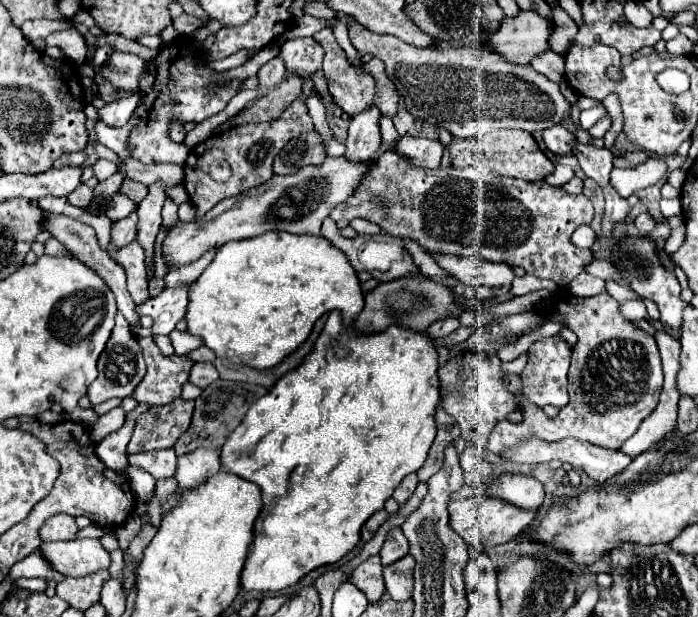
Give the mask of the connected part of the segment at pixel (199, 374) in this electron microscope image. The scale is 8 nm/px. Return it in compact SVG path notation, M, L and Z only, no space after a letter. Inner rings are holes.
M196 363L192 367L192 373L190 373L190 381L198 387L208 387L210 383L214 383L218 379L218 371L212 363Z

